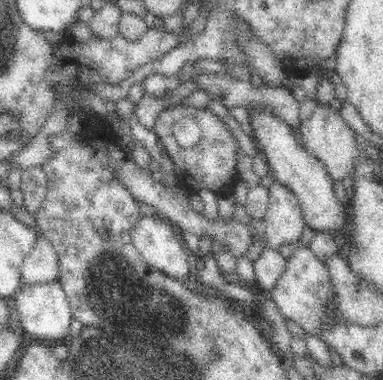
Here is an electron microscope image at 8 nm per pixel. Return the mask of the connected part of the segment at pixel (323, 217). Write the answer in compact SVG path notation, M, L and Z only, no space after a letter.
M252 112L250 119L248 128L255 132L255 145L265 154L264 161L268 163L269 174L293 191L300 204L306 226L310 226L314 231L341 230L343 234L347 228L348 217L345 217L344 204L339 203L335 197L334 182L329 179L328 173L317 158L305 151L297 133L281 120L274 118L271 112Z

